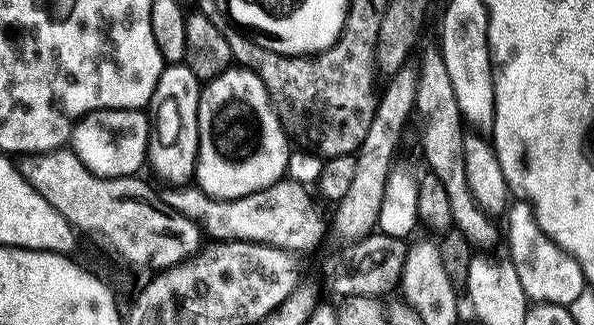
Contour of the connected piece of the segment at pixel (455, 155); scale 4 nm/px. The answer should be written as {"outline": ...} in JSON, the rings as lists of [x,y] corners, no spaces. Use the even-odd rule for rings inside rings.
{"outline":[[[438,50],[421,59],[419,88],[416,102],[423,109],[423,159],[427,162],[426,170],[445,185],[445,194],[449,197],[449,209],[453,213],[454,230],[467,238],[472,248],[491,249],[495,242],[500,242],[501,227],[492,216],[486,215],[473,201],[469,193],[469,181],[465,181],[465,124],[463,114],[457,105],[457,96],[453,94],[453,81],[445,69],[445,61]]]}

